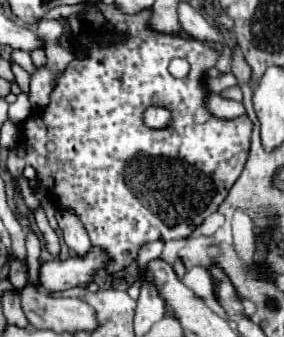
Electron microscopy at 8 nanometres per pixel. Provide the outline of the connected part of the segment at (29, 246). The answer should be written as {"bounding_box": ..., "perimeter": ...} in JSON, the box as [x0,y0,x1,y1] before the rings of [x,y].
{"bounding_box":[26,232,41,288],"perimeter":[[[30,232],[26,239],[28,277],[27,283],[32,283],[39,288],[39,270],[41,262],[39,256],[41,253],[41,241],[34,232]]]}

